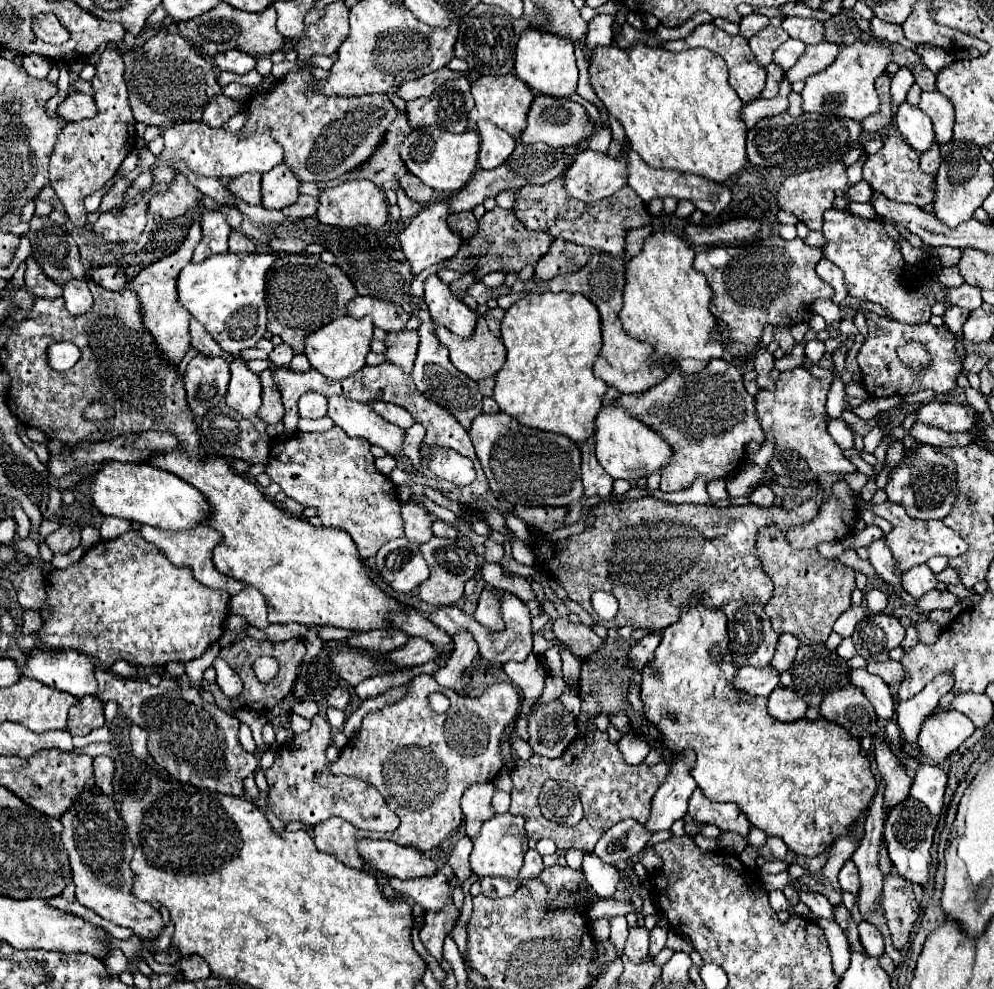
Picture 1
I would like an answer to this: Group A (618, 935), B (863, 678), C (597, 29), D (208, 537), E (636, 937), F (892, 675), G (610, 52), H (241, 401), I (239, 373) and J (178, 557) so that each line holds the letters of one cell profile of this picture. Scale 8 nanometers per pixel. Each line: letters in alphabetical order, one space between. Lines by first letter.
A
B
C
D J
E
F
G
H I

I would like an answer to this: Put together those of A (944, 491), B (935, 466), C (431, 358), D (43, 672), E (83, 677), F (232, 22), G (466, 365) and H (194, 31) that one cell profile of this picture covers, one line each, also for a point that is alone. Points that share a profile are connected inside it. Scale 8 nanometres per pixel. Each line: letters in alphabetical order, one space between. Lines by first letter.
A B
C
D E
F H
G

